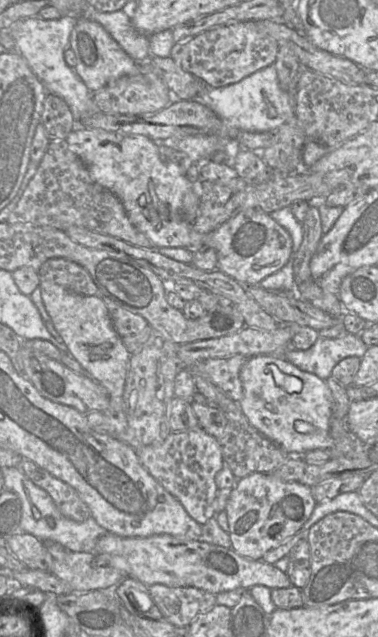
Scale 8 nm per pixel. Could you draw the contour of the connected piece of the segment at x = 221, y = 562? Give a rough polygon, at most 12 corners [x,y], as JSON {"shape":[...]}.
{"shape":[[107,532],[95,552],[122,557],[145,584],[214,595],[292,586],[274,564],[169,534]]}

